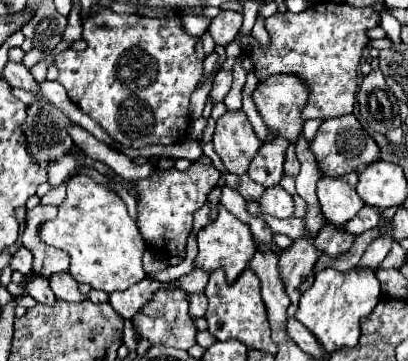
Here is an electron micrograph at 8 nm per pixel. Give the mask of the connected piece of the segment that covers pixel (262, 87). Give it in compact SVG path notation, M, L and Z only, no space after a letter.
M287 73L273 75L257 85L257 89L253 93L253 101L257 105L259 115L263 117L267 127L277 133L277 137L289 139L291 143L297 141L297 137L301 135L303 125L305 125L305 119L301 117L301 109L305 109L305 101L309 101L309 85L305 85L305 81L301 81L299 77L287 75Z

